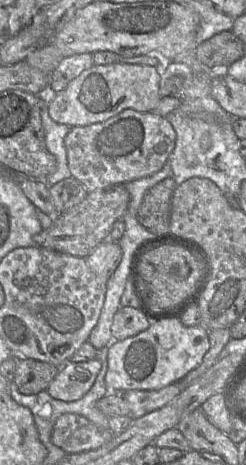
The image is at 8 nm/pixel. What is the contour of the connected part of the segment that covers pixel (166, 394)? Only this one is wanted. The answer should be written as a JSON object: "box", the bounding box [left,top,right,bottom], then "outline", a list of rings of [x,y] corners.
{"box":[123,381,182,419],"outline":[[[180,381],[159,390],[126,391],[124,392],[123,398],[130,408],[130,416],[134,419],[164,407],[181,391],[182,387]]]}

